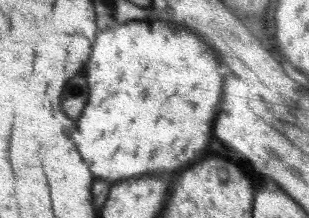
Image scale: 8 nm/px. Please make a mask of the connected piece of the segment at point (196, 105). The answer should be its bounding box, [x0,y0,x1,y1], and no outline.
[74,20,224,184]

